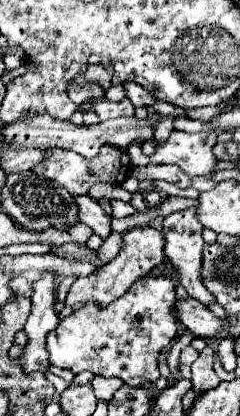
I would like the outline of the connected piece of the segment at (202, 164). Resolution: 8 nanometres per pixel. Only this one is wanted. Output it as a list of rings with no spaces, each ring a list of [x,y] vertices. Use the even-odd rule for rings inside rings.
[[[173,131],[169,135],[167,141],[157,143],[155,139],[149,139],[155,145],[155,153],[145,155],[141,151],[143,141],[133,141],[127,147],[127,153],[131,157],[133,165],[149,165],[149,163],[173,163],[179,165],[187,175],[201,175],[201,177],[211,177],[217,171],[217,157],[213,155],[213,145],[217,143],[217,133],[211,131],[203,131],[203,133],[181,133],[181,131]]]

